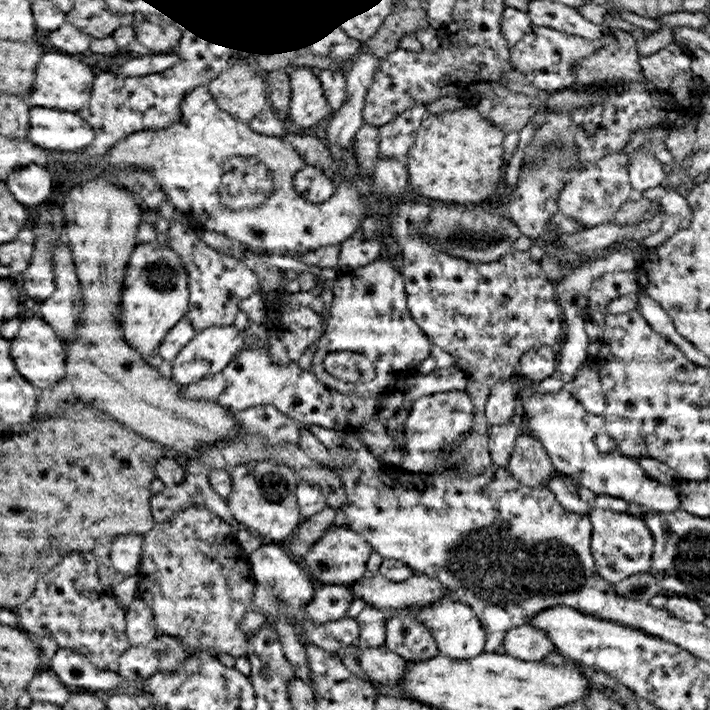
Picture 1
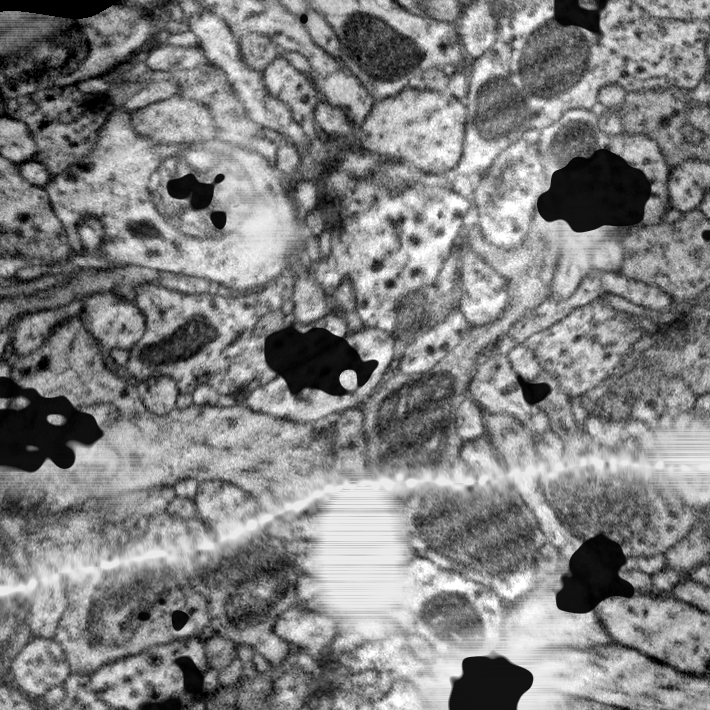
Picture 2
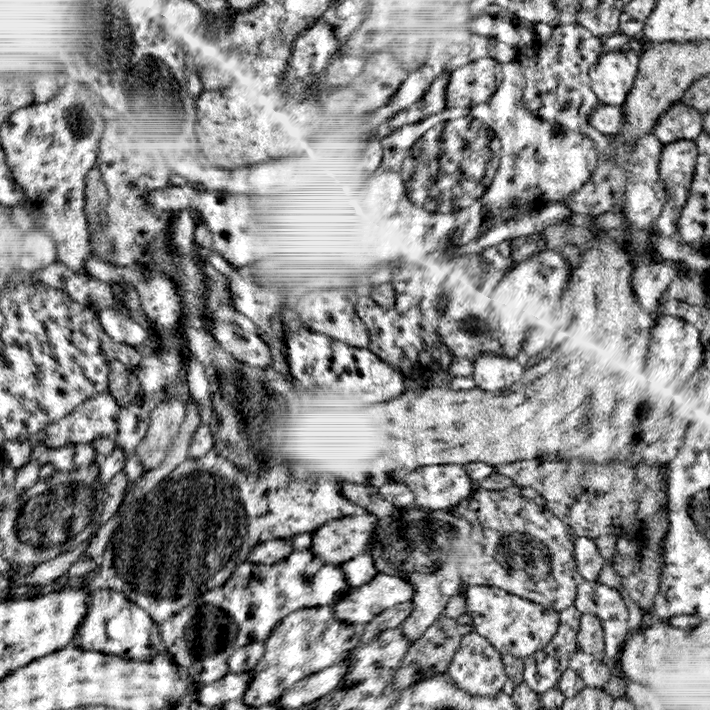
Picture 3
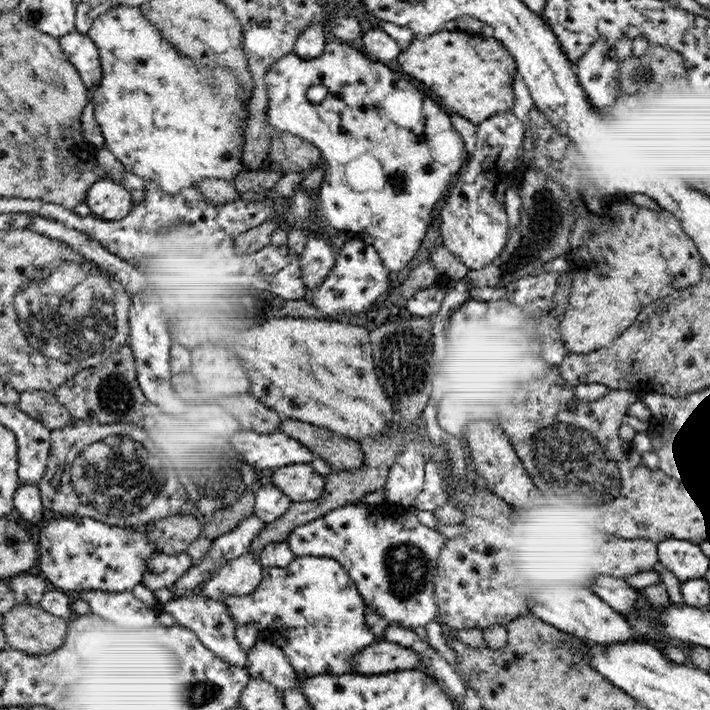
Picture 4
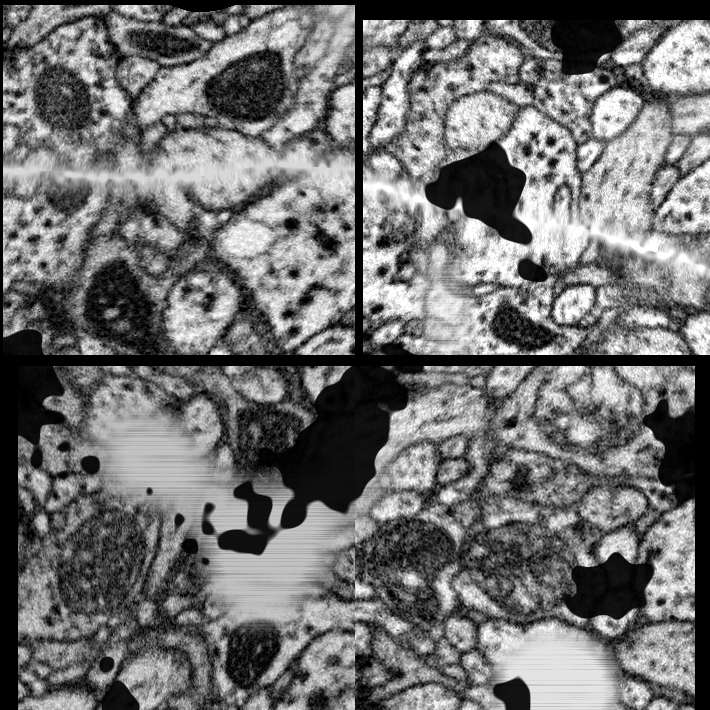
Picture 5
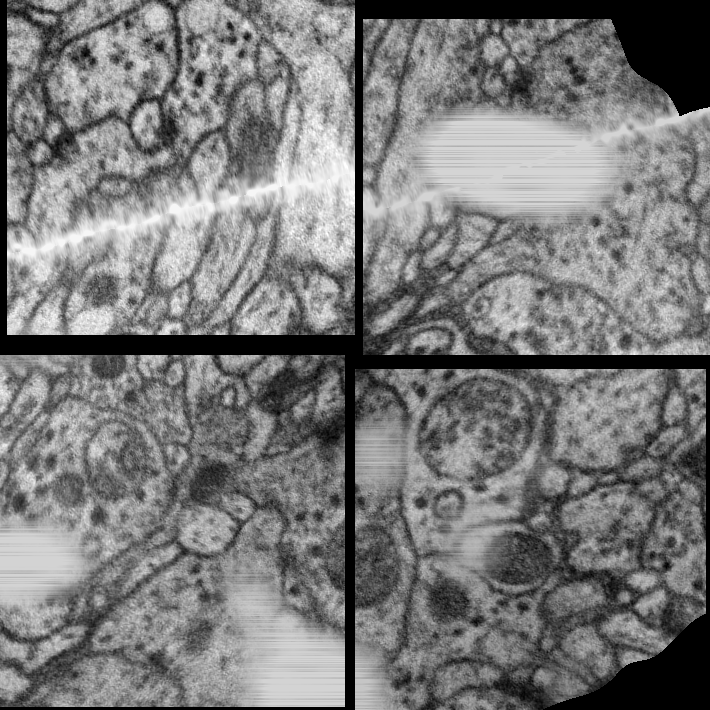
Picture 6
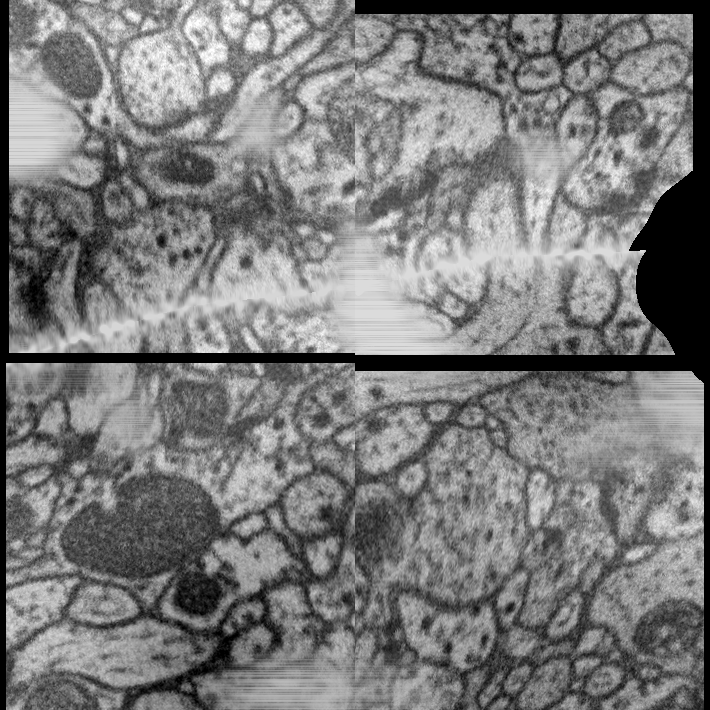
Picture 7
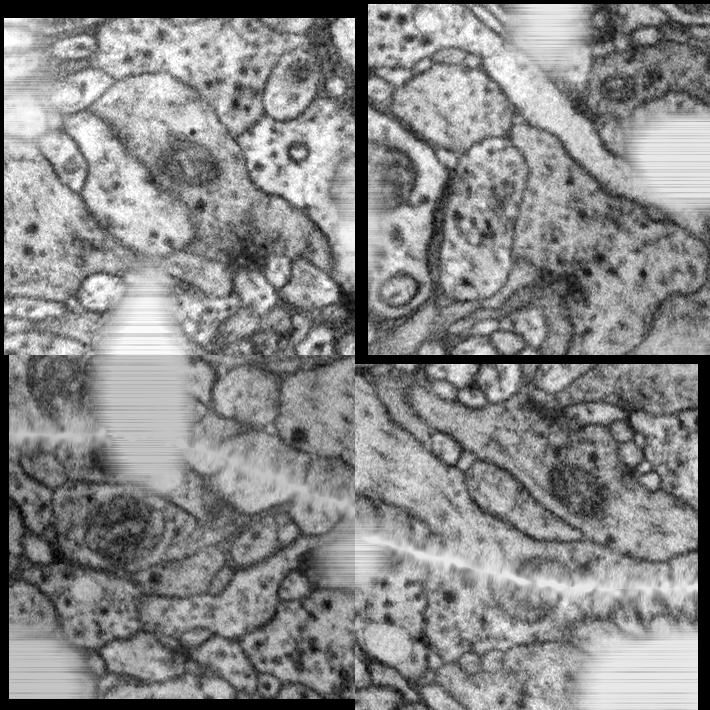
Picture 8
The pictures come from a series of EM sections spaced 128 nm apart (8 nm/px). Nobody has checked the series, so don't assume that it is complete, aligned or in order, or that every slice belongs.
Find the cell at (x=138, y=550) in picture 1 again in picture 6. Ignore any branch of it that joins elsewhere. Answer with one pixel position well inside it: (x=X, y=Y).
(x=28, y=404)

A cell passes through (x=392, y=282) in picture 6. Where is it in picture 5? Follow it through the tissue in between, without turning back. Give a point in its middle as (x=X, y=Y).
(x=104, y=560)

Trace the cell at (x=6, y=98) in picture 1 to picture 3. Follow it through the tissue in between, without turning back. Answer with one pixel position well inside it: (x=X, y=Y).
(x=682, y=123)

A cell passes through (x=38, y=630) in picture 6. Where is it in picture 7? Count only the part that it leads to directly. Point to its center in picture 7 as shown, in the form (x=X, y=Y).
(x=589, y=302)

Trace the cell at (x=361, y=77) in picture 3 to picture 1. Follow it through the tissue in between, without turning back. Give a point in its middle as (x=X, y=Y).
(x=308, y=106)

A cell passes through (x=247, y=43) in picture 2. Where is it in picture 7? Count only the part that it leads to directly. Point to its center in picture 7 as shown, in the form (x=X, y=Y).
(x=320, y=2)

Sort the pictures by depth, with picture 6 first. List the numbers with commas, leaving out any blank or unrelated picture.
6, 8, 4, 5, 2, 3, 7, 1

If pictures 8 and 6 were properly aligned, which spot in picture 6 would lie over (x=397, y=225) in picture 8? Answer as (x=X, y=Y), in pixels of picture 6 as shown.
(x=457, y=384)

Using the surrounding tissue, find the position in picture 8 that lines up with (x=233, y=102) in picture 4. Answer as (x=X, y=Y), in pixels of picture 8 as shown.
(x=212, y=177)

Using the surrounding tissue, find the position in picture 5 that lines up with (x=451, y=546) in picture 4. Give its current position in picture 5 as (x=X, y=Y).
(x=210, y=635)

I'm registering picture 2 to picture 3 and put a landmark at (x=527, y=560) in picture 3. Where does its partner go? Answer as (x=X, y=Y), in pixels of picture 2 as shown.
(x=131, y=608)

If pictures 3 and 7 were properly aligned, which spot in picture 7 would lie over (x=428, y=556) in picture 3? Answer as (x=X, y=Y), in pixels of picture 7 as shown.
(x=376, y=547)

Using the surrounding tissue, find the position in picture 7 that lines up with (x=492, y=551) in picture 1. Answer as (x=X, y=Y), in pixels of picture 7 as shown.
(x=154, y=514)

